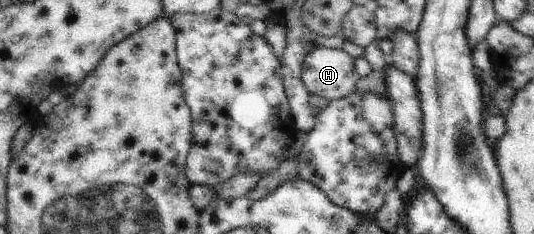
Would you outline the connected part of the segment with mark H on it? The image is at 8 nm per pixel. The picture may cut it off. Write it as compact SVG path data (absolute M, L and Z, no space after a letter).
M315 47L312 52L304 56L302 64L302 82L308 88L311 95L318 95L327 98L329 101L338 100L357 90L356 84L361 76L356 72L355 58L352 58L342 49L331 49L325 47Z

